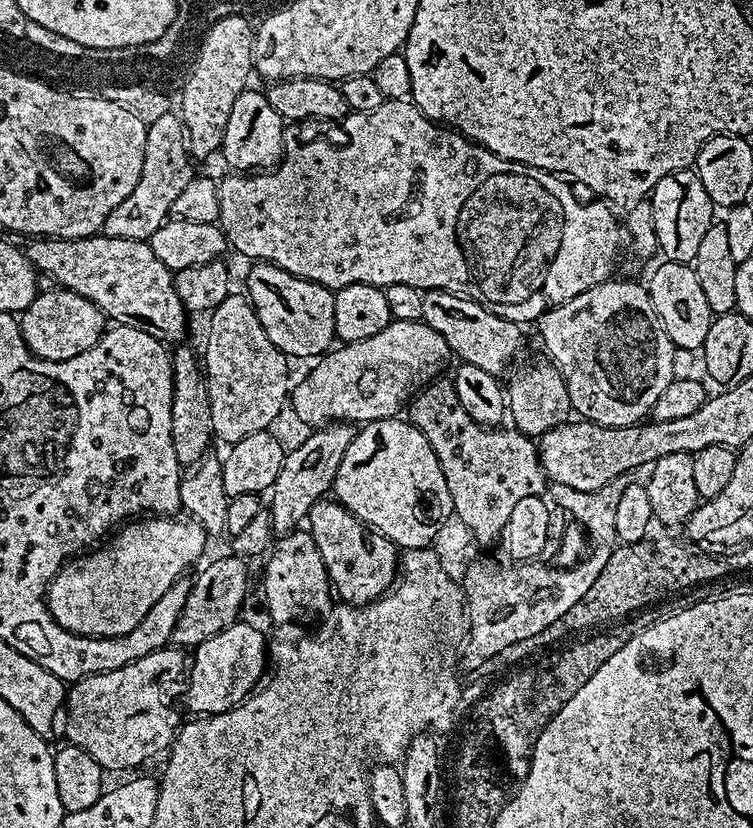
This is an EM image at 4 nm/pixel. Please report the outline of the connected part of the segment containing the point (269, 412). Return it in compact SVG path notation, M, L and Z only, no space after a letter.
M228 295L210 313L212 325L208 328L208 341L204 344L204 352L202 351L202 367L210 390L210 414L214 417L214 436L217 441L225 440L225 445L228 446L237 444L242 438L250 438L250 434L271 429L274 418L290 400L289 357L272 341L260 320L260 313L247 295L236 295Z

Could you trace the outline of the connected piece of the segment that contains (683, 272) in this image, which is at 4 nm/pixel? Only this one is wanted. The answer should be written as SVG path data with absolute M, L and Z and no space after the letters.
M664 260L656 268L652 281L647 281L646 287L654 310L658 310L658 318L666 330L666 334L677 348L685 348L692 352L703 349L706 342L706 334L710 334L710 326L714 319L714 313L710 308L710 302L706 300L706 293L698 282L698 274L692 264L679 264L673 260Z

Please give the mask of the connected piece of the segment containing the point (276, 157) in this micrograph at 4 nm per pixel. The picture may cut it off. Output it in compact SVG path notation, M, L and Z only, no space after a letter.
M249 86L234 102L230 110L230 119L226 122L226 134L222 147L224 160L229 169L240 174L252 174L257 170L268 170L280 163L286 152L284 144L284 128L286 122L270 106L267 95L263 91L255 92L255 87Z

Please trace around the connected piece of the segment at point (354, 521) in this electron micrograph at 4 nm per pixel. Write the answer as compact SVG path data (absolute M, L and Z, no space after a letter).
M325 498L319 500L308 512L306 521L307 531L312 533L314 542L317 543L318 550L321 551L322 560L331 580L331 587L335 595L345 600L348 606L363 606L371 604L374 600L379 600L389 588L392 587L398 576L398 549L396 545L390 543L381 532L376 532L367 524L350 514L339 500L335 498Z

